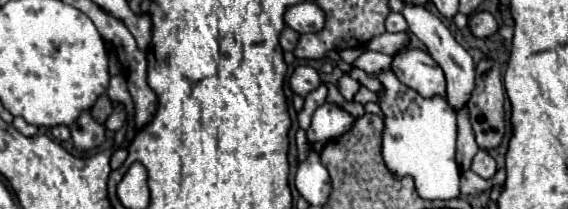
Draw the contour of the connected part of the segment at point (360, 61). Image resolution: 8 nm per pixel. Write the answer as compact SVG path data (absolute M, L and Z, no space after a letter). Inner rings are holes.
M366 50L366 52L362 52L362 54L356 58L354 66L356 66L356 68L362 68L366 74L378 74L380 70L390 68L390 62L392 62L392 56L382 54L382 52Z

